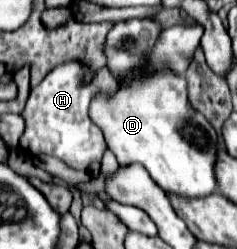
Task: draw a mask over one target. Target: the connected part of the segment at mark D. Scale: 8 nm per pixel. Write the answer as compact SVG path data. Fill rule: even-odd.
M131 19L131 21L115 23L111 27L105 39L103 53L107 57L107 69L117 79L119 87L111 95L101 93L93 97L89 105L89 117L103 131L107 147L115 153L119 163L123 165L141 163L149 171L151 179L165 191L169 189L183 197L207 197L217 191L217 181L213 175L217 133L211 127L211 123L191 107L187 99L187 81L183 75L177 75L175 71L169 71L169 69L145 71L145 59L153 49L153 45L149 43L155 43L159 39L161 29L161 26L152 19ZM137 43L147 43L147 45L141 47L141 51L137 53L135 51Z

